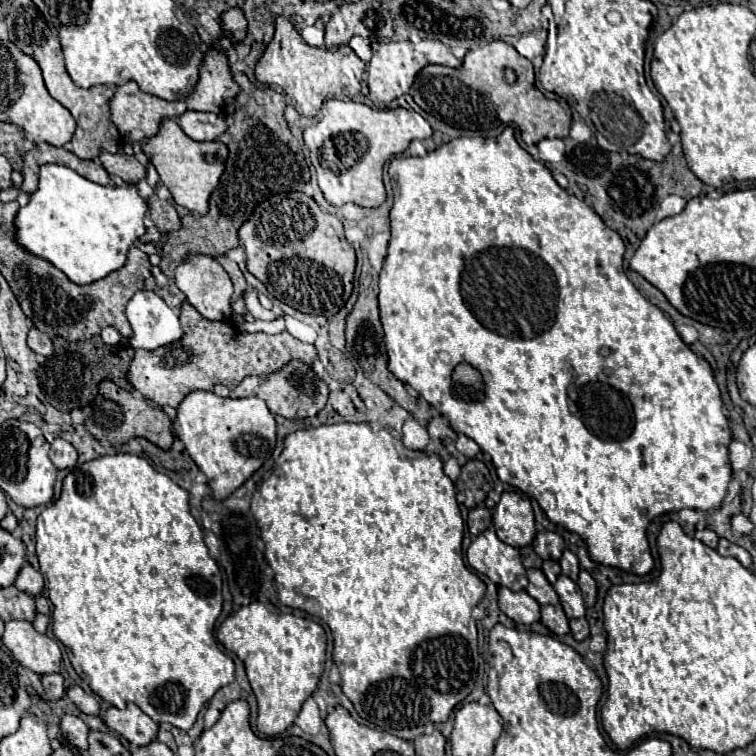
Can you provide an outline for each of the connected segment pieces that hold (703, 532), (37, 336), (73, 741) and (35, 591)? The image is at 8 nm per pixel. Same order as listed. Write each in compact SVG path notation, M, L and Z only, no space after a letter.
M701 528L701 530L697 530L695 532L695 538L699 538L703 544L709 544L709 546L717 546L717 542L719 542L719 536L713 532L713 530L709 530L709 528Z
M31 328L31 330L29 330L27 346L29 346L35 354L41 354L41 356L51 356L51 354L53 354L53 344L51 344L49 336L43 334L43 332L39 332L37 328Z
M63 716L61 734L77 750L87 750L89 726L83 722L83 718L79 718L79 716Z
M25 564L23 570L19 572L17 580L15 580L15 586L21 590L21 592L27 592L29 596L39 596L45 588L45 578L41 572L37 572L31 564Z

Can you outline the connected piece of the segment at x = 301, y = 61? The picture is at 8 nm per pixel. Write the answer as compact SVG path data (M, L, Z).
M277 16L277 20L275 20L275 36L273 36L271 44L267 46L265 54L261 56L261 60L257 62L255 76L257 76L259 82L263 82L263 84L275 84L275 86L283 88L285 92L315 92L317 86L319 86L319 90L327 90L327 86L333 86L333 94L331 96L345 96L347 94L349 98L353 98L353 92L357 92L357 88L359 88L359 84L357 84L359 78L357 76L351 78L351 76L345 74L347 70L351 72L351 68L343 66L341 62L349 62L351 58L347 56L345 60L339 60L339 52L343 52L343 50L337 50L337 54L335 54L335 52L329 52L329 50L319 50L319 48L313 48L313 46L307 46L305 40L299 36L299 32L289 22L289 18Z

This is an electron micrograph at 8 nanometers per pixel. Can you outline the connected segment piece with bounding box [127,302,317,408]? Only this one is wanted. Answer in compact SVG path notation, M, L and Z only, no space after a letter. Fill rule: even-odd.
M189 302L181 304L179 320L185 332L183 338L157 350L135 350L131 368L127 372L133 388L157 406L177 408L189 392L213 390L215 384L235 388L247 376L269 376L291 360L301 360L303 364L311 366L317 358L315 346L295 340L287 330L275 336L263 332L239 334L231 320L205 320Z

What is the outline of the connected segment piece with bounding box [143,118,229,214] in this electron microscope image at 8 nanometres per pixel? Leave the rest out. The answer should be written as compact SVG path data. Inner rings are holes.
M165 118L161 122L159 132L153 138L149 138L147 144L143 146L143 152L153 162L161 182L169 188L169 192L173 194L173 200L179 206L185 206L189 212L197 212L197 214L209 212L209 196L213 188L217 188L219 184L221 172L225 170L225 160L229 154L223 142L219 140L195 142L189 136L185 136L185 132L175 120Z

